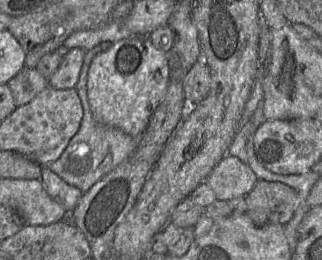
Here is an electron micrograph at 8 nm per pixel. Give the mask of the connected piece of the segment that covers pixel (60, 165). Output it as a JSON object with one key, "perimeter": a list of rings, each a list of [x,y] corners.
{"perimeter":[[[103,42],[86,52],[83,58],[79,79],[75,86],[83,108],[83,116],[80,127],[77,133],[70,140],[64,152],[56,161],[47,165],[41,165],[47,166],[67,184],[78,188],[83,193],[87,192],[102,177],[110,173],[118,165],[129,158],[139,144],[139,138],[134,138],[118,128],[97,122],[93,117],[89,105],[87,79],[90,65],[97,55],[109,49],[111,45],[112,43],[110,42]]]}

